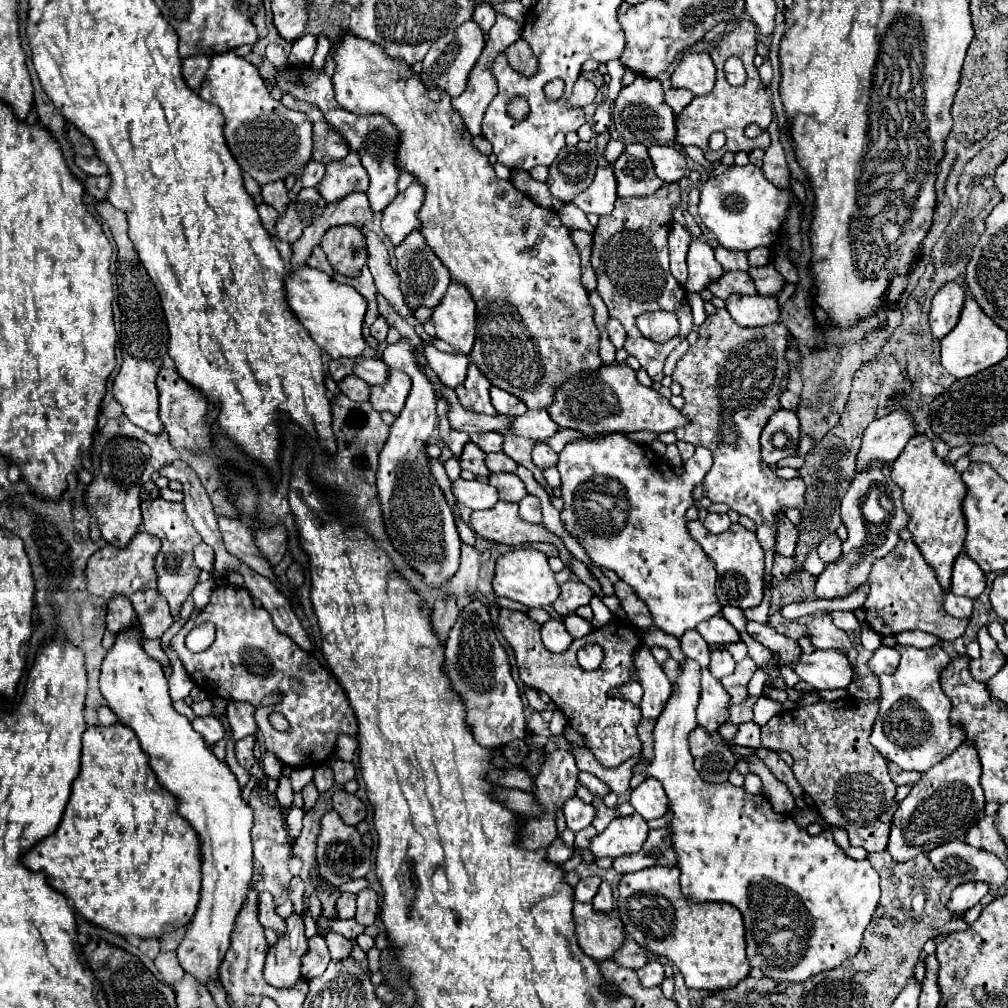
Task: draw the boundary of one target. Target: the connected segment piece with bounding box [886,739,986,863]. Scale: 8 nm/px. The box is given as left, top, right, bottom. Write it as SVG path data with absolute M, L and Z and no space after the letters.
M966 739L952 755L948 755L948 759L942 759L940 763L936 763L936 767L932 767L928 773L922 773L920 783L914 785L910 795L900 803L898 811L894 813L890 843L886 847L892 855L892 859L904 863L904 861L908 861L920 853L928 853L944 843L962 841L966 837L966 833L980 821L980 817L984 813L986 801L984 801L984 791L980 787L980 775L982 775L980 757L976 755L976 747L972 747L970 739Z

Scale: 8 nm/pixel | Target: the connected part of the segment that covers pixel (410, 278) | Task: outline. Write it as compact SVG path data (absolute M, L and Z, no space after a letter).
M412 231L412 235L408 235L408 239L404 239L404 243L396 247L394 255L398 261L396 273L400 277L400 289L404 291L404 299L408 299L408 307L412 307L412 311L416 311L420 305L434 309L450 285L450 273L436 257L436 253L428 247L422 233Z

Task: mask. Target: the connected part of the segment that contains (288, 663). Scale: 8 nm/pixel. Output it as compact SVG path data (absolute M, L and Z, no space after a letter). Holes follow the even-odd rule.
M214 587L208 605L180 629L180 633L172 639L172 647L184 661L186 671L194 683L206 693L212 693L226 701L246 701L254 705L254 719L264 735L266 749L272 751L288 767L312 767L324 763L334 751L340 733L356 735L358 731L354 711L338 681L320 665L314 655L308 655L296 647L288 635L276 631L268 611L262 607L256 609L252 605L252 595L244 587ZM206 621L216 625L216 641L202 653L188 651L184 637L190 629ZM276 691L282 693L282 703L264 707L262 697ZM274 711L282 713L288 719L288 731L276 731L270 725L268 715Z

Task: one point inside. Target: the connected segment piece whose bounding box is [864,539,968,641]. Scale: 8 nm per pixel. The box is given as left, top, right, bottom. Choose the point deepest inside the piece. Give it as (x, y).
(904, 594)

